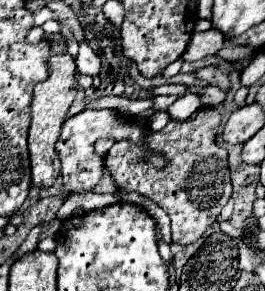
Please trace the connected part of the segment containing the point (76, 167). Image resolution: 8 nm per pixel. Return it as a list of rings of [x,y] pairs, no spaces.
[[[86,110],[78,112],[76,116],[68,118],[62,126],[62,134],[56,142],[56,152],[62,162],[62,190],[64,196],[68,198],[70,194],[80,194],[80,192],[92,192],[104,176],[104,156],[98,156],[94,152],[94,144],[98,138],[114,138],[118,140],[128,140],[140,146],[148,144],[148,132],[150,126],[148,122],[140,124],[128,116],[120,116],[114,110]]]

